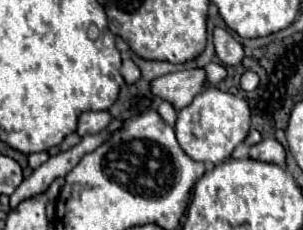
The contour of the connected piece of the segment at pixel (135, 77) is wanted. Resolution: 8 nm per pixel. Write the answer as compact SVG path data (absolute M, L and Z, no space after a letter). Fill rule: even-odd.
M129 59L126 65L125 61L122 62L121 74L124 78L125 83L129 86L135 84L141 77L140 69L133 61L131 61L131 59ZM125 69L127 75L125 75Z

